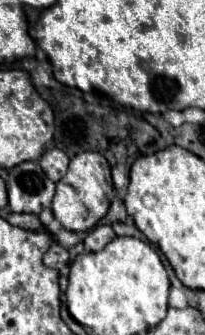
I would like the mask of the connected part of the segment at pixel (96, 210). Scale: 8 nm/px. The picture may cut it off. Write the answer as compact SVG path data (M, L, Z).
M81 152L71 160L69 172L57 182L57 192L51 210L65 230L85 232L97 226L97 222L107 214L113 190L115 186L107 160L99 152Z

